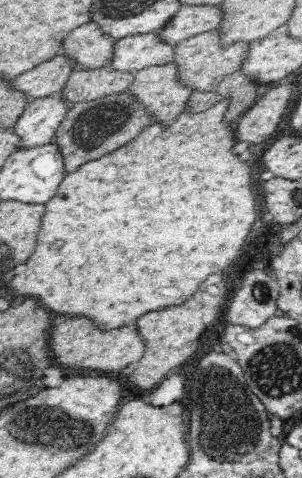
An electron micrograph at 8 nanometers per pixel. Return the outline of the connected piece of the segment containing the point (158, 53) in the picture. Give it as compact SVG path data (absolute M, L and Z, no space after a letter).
M161 31L129 34L116 42L112 65L118 69L140 69L154 63L167 63L176 56L176 45L162 38Z

